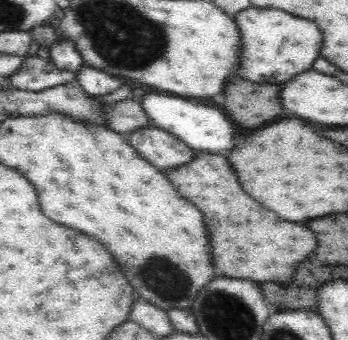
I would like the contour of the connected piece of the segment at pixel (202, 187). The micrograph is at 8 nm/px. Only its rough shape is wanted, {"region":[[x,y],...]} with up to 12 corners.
{"region":[[225,156],[163,170],[227,278],[287,283],[315,248],[241,192]]}

